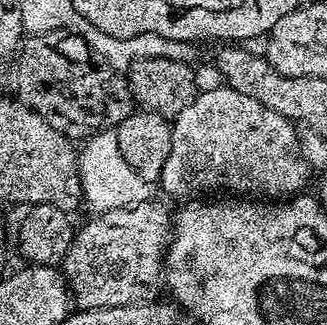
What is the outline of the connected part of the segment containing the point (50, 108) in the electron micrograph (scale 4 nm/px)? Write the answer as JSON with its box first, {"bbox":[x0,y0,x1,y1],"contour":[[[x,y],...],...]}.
{"bbox":[16,32,136,140],"contour":[[[59,32],[27,37],[16,55],[17,97],[44,116],[65,138],[87,140],[95,134],[113,131],[135,113],[136,103],[129,81],[113,69],[97,70],[93,60],[90,45],[75,34]]]}

